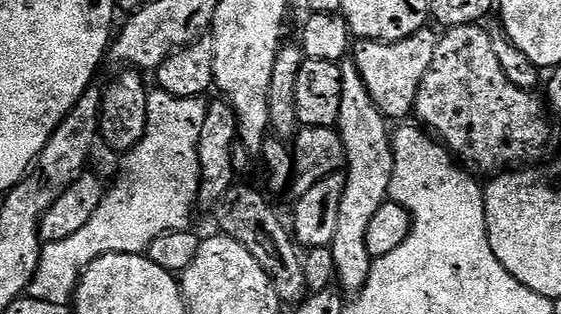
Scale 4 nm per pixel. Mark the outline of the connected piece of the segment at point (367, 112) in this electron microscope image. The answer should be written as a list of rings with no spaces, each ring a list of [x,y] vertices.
[[[346,57],[340,64],[343,101],[339,105],[336,129],[343,141],[347,170],[344,172],[343,201],[339,205],[339,225],[335,225],[335,237],[331,246],[337,270],[336,282],[340,290],[356,293],[363,289],[363,285],[367,285],[367,277],[373,268],[374,259],[367,249],[367,229],[379,205],[389,199],[389,186],[393,176],[393,140],[390,124],[375,105],[375,101],[371,101],[371,93],[367,93],[367,85],[363,83],[363,77],[359,75],[353,58]]]

